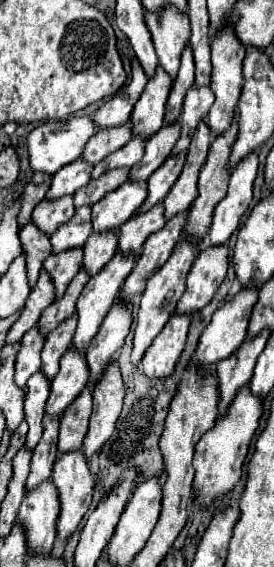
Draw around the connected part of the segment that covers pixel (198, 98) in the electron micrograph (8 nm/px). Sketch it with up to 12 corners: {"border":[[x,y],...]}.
{"border":[[190,86],[180,114],[182,134],[172,154],[186,152],[214,104],[210,86]]}

